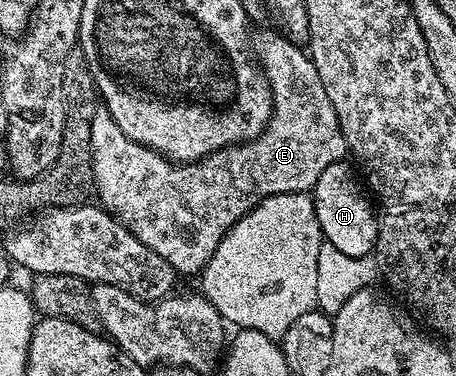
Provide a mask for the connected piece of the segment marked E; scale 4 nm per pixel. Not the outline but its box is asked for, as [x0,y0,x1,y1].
[92,33,347,274]

